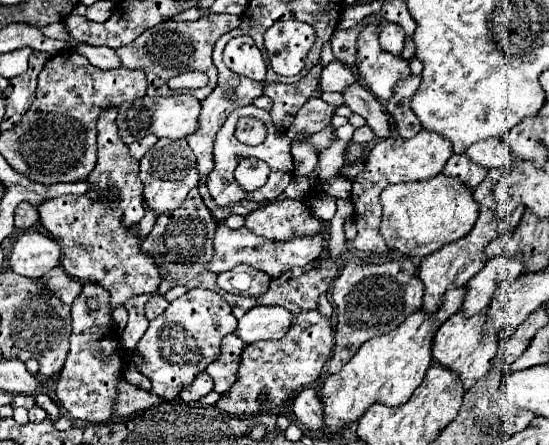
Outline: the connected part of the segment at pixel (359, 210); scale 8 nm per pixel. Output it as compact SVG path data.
M422 129L416 133L412 139L402 139L398 135L390 135L388 139L380 139L368 153L366 165L362 173L356 175L352 183L352 195L350 201L356 207L354 221L358 227L358 235L354 239L354 247L364 253L382 253L388 251L378 227L382 223L382 205L378 201L378 195L388 183L402 183L402 181L422 181L422 179L432 179L436 177L446 161L452 157L452 143L442 137L440 133Z

